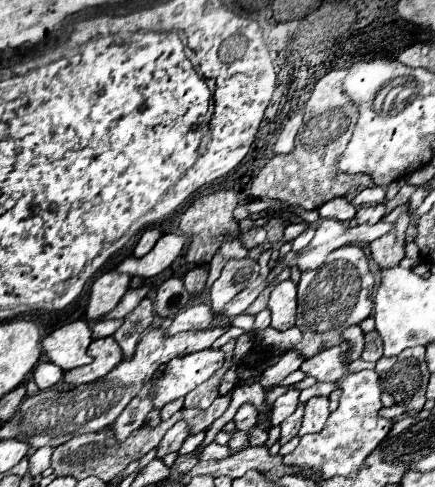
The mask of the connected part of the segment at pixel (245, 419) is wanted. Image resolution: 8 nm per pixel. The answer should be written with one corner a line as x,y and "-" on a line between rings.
244,403
238,413
234,415
234,423
236,423
236,429
238,431
248,431
252,427
256,427
258,423
258,413
256,413
256,407
252,403

